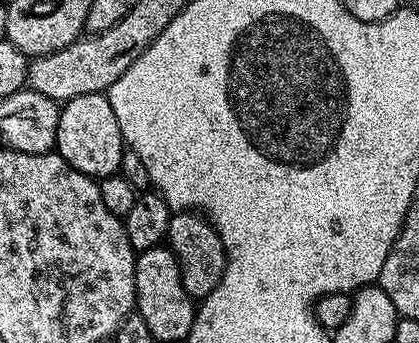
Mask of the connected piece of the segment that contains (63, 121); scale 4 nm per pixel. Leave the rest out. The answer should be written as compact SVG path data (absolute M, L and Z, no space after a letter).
M107 93L83 94L63 103L54 150L66 160L66 164L99 180L119 171L125 149L124 137L118 128L118 119L114 117L114 108L110 108Z

